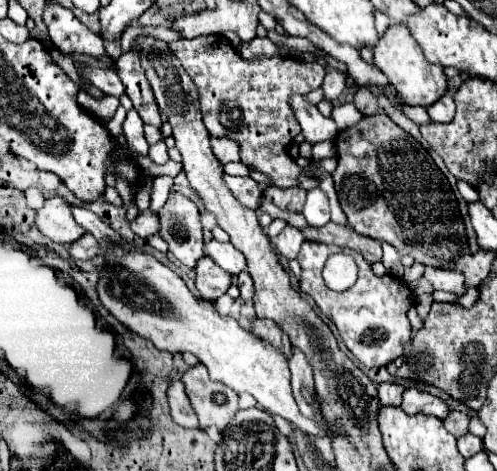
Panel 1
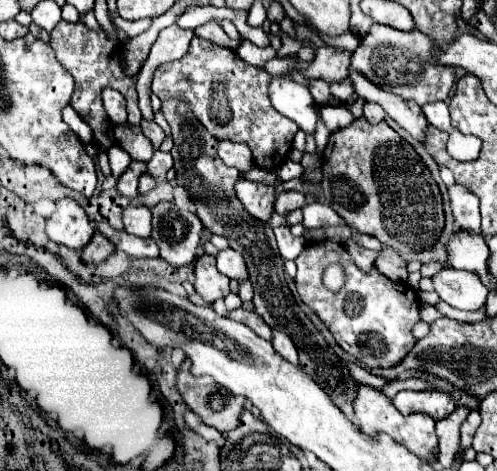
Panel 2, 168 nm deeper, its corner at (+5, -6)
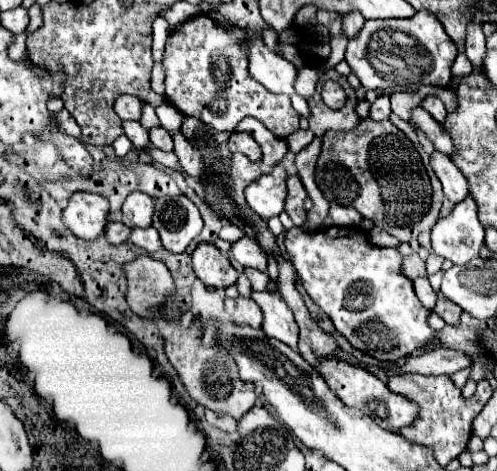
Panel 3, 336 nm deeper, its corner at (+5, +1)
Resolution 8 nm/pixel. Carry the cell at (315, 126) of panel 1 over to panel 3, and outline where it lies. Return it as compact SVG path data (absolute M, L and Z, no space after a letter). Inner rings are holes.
M249 35L247 45L249 45L249 55L247 55L249 75L255 81L263 83L273 93L293 95L295 93L293 81L297 69L289 61L279 57L275 51L267 49L261 35Z

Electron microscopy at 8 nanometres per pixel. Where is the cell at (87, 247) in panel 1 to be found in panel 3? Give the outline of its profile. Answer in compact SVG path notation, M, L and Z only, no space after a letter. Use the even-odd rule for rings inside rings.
M109 223L107 229L105 229L105 239L109 243L113 243L113 245L119 245L119 243L127 241L127 237L129 237L131 231L133 229L127 227L127 225L123 225L123 223Z

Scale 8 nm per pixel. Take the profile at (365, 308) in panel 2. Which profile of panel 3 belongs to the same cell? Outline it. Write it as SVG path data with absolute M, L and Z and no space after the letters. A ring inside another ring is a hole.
M293 227L287 231L285 249L309 297L333 319L335 329L347 337L355 349L375 355L379 361L393 363L397 359L409 357L435 337L435 329L431 329L427 323L429 309L421 305L413 291L413 281L403 273L403 255L397 249L373 245L363 229L327 227L315 233L305 233L299 227Z

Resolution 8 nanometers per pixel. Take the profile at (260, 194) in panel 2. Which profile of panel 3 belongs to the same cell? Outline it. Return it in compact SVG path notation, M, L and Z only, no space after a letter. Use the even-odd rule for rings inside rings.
M275 165L271 175L263 175L257 181L253 181L245 189L247 205L261 217L269 219L279 215L285 209L285 197L287 197L287 187L285 187L285 169L281 165Z

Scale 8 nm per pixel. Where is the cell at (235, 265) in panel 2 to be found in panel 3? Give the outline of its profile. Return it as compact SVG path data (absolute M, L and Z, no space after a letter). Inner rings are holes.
M245 235L243 239L235 241L231 253L243 267L267 271L267 253L259 247L259 243L251 235Z

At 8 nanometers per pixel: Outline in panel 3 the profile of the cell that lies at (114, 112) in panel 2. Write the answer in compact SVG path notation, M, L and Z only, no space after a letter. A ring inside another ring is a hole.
M121 95L115 101L115 113L123 119L123 121L139 121L141 117L141 109L143 109L143 101L139 101L133 95Z

